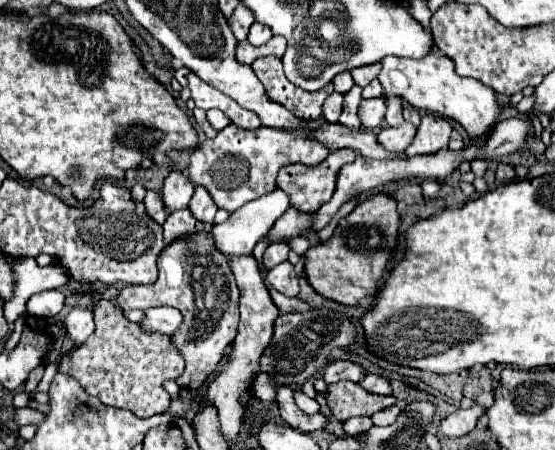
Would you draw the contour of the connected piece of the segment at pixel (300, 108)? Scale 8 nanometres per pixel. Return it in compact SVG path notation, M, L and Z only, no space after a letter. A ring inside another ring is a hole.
M264 56L252 62L252 70L262 82L266 96L272 102L278 102L280 106L286 106L286 110L294 112L294 116L304 120L314 120L322 114L324 100L334 92L332 82L326 84L318 92L306 92L298 86L290 84L290 80L284 76L281 58L276 56Z

